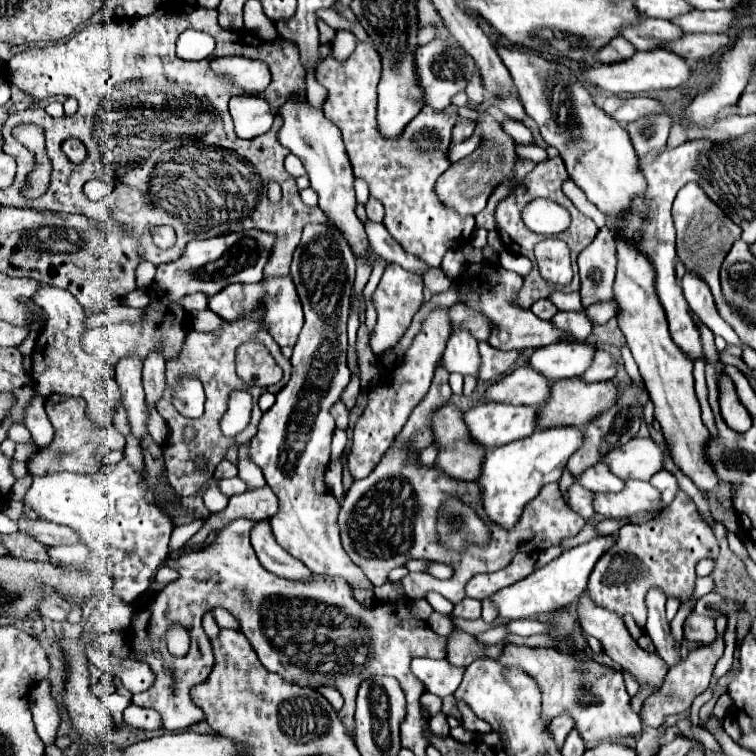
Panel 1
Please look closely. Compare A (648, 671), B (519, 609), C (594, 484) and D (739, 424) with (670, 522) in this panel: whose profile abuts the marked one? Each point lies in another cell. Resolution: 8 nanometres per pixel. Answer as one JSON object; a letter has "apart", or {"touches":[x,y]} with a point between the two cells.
{"A":{"touches":[604,607]},"B":{"touches":[599,560]},"C":"apart","D":"apart"}

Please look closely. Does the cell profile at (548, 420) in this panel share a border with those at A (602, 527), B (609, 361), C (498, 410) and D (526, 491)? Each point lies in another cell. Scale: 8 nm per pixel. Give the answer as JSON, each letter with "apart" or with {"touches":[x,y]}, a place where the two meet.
{"A":"apart","B":{"touches":[595,381]},"C":{"touches":[537,418]},"D":{"touches":[561,425]}}

